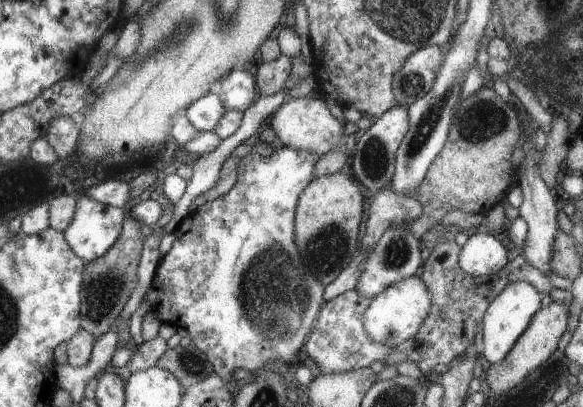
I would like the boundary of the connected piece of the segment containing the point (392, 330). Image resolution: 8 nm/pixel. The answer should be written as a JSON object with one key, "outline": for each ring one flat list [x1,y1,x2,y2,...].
{"outline":[[419,274,399,278,393,284,387,284,385,288,377,291,373,300,369,301,369,306,363,315,363,328,369,340,377,344,385,344,387,348,393,350,421,328,421,322,429,314,431,303,431,294,425,288]]}

